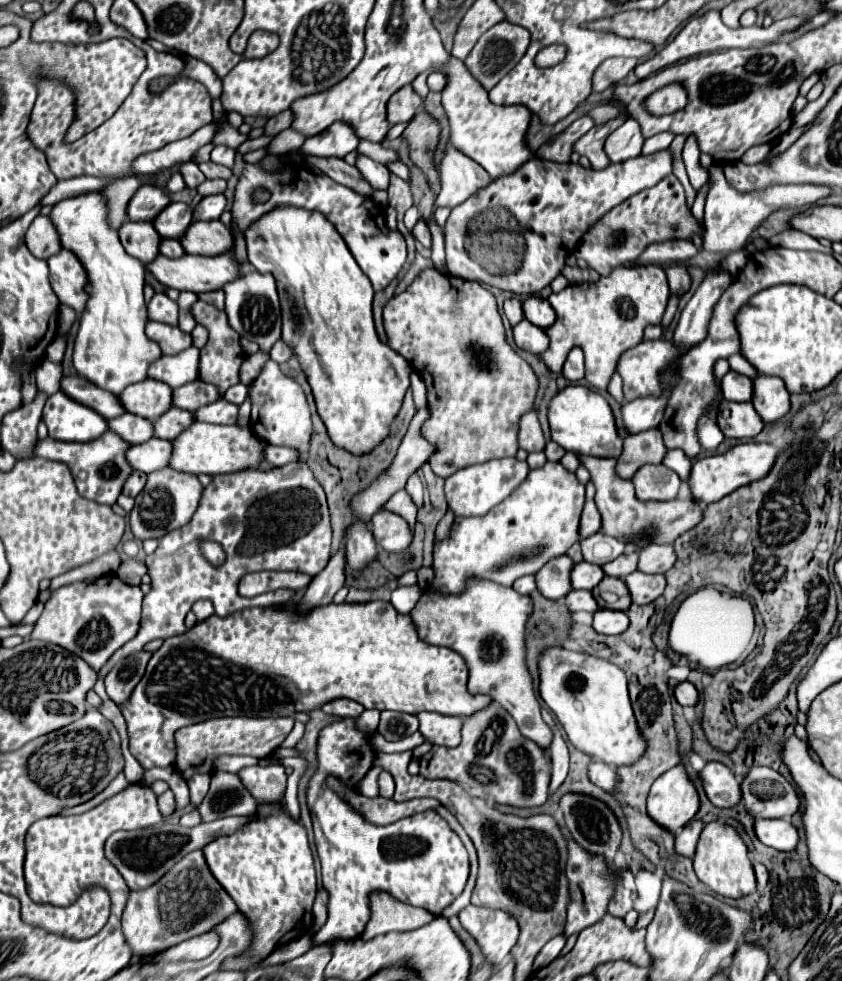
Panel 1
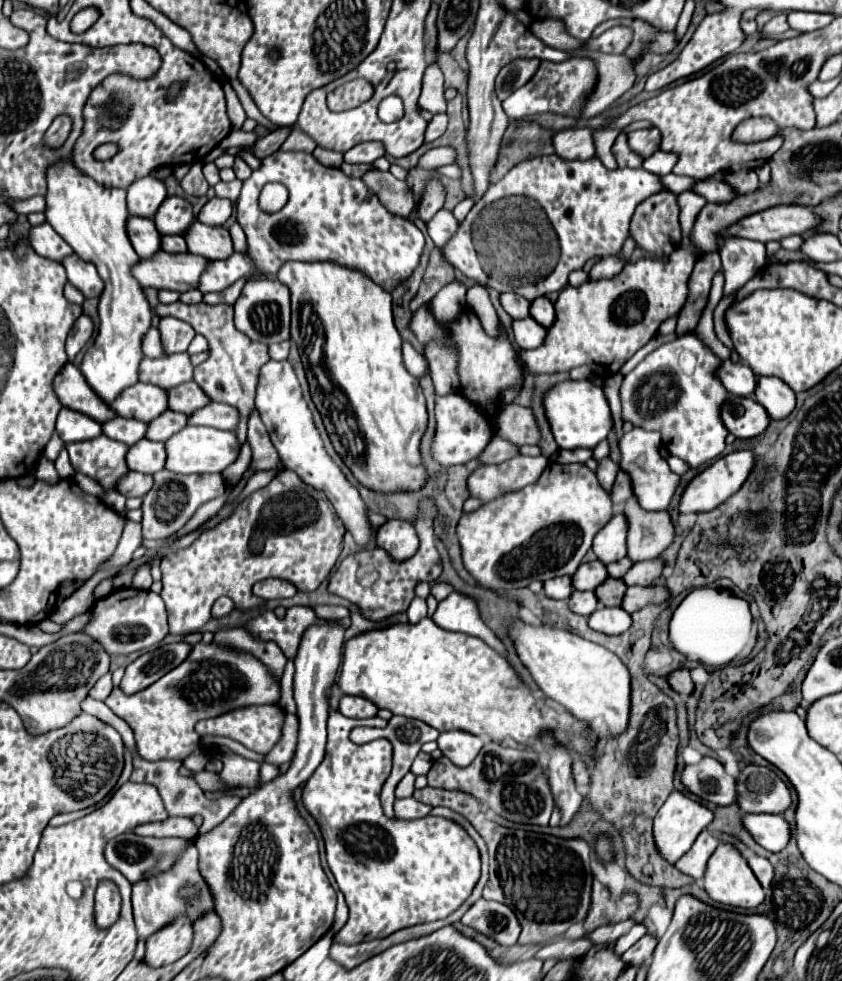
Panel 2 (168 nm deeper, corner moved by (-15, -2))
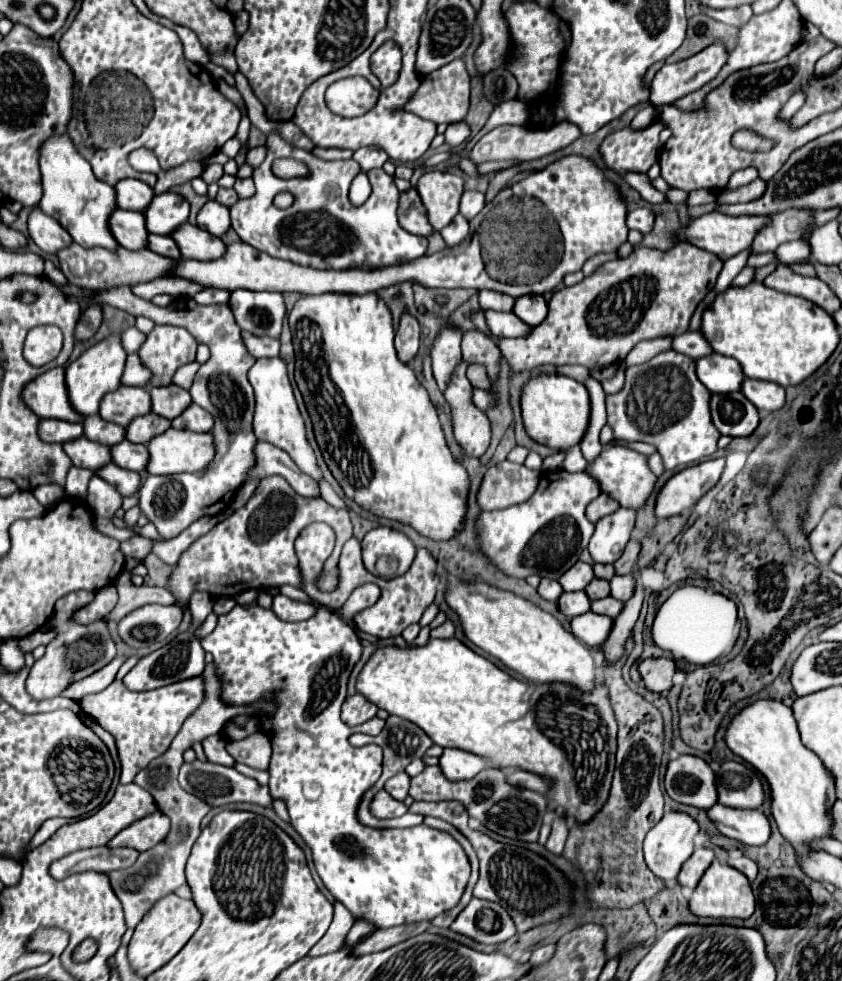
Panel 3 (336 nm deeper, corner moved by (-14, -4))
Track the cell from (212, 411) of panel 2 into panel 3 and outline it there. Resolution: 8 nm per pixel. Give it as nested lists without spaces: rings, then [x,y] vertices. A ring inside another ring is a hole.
[[[190,404],[178,418],[172,420],[172,428],[192,430],[192,432],[210,432],[212,426],[214,426],[212,416],[196,404]]]

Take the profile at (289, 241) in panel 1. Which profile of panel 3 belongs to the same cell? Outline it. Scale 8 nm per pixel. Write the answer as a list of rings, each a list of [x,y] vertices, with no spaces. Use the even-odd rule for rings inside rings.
[[[376,294],[304,296],[290,312],[296,352],[296,384],[314,424],[316,442],[332,476],[344,494],[374,516],[412,526],[418,534],[446,542],[462,532],[468,512],[470,480],[466,468],[452,456],[426,388],[394,350],[392,316]]]

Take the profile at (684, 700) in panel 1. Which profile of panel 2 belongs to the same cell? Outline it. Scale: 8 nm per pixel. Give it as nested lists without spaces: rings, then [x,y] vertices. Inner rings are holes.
[[[685,668],[673,672],[673,674],[669,676],[669,684],[671,684],[671,688],[677,690],[681,696],[691,696],[693,690],[695,690],[693,680],[691,680],[691,674],[689,674],[689,670],[685,670]]]

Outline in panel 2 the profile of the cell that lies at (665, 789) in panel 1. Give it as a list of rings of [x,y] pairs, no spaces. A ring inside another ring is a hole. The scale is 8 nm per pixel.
[[[673,790],[671,796],[665,800],[665,804],[659,808],[659,812],[655,816],[653,836],[655,836],[657,850],[661,852],[663,858],[667,858],[671,864],[675,864],[679,860],[679,856],[683,856],[691,848],[691,844],[695,842],[699,832],[711,824],[711,820],[713,820],[713,812],[707,806]]]

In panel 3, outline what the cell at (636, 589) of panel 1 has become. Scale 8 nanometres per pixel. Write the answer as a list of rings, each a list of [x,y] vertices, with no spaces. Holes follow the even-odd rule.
[[[602,598],[602,600],[592,600],[590,602],[590,610],[596,612],[596,614],[604,614],[604,616],[610,616],[610,618],[616,618],[618,612],[622,610],[622,602],[616,600],[616,598]]]

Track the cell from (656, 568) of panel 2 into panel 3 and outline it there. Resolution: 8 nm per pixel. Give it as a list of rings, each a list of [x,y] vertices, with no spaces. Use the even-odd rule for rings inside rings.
[[[632,574],[614,576],[610,580],[610,596],[612,598],[626,602],[632,596],[632,592],[634,592],[634,578],[632,578]]]

